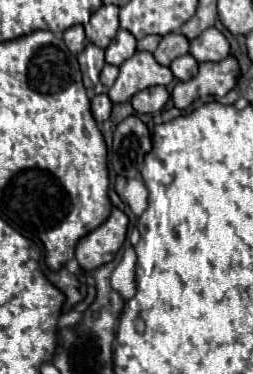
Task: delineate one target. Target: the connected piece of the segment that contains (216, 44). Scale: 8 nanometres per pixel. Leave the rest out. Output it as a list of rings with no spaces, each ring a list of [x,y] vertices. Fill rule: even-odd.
[[[209,27],[199,37],[195,37],[191,41],[189,53],[193,53],[193,57],[199,63],[203,63],[203,61],[221,61],[223,57],[229,55],[229,41],[219,29]]]

